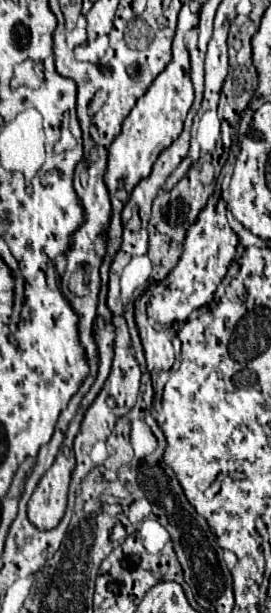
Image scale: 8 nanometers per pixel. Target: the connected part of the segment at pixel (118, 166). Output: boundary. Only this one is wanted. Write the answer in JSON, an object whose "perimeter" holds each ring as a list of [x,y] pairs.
{"perimeter":[[[178,22],[174,44],[172,44],[172,62],[154,80],[148,92],[136,102],[136,106],[132,108],[132,112],[126,116],[122,124],[122,132],[110,144],[108,168],[104,174],[104,184],[110,194],[114,194],[118,188],[124,188],[130,194],[140,180],[150,176],[152,166],[158,160],[160,152],[168,148],[180,136],[184,118],[194,100],[194,90],[190,82],[190,58],[188,58],[188,50],[184,44],[184,36],[196,24],[198,22]]]}

